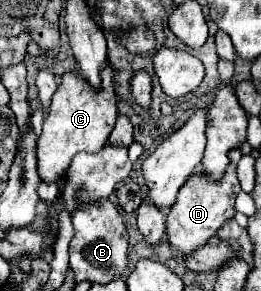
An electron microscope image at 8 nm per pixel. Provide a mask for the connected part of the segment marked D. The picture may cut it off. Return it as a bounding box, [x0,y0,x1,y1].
[167,148,241,254]

